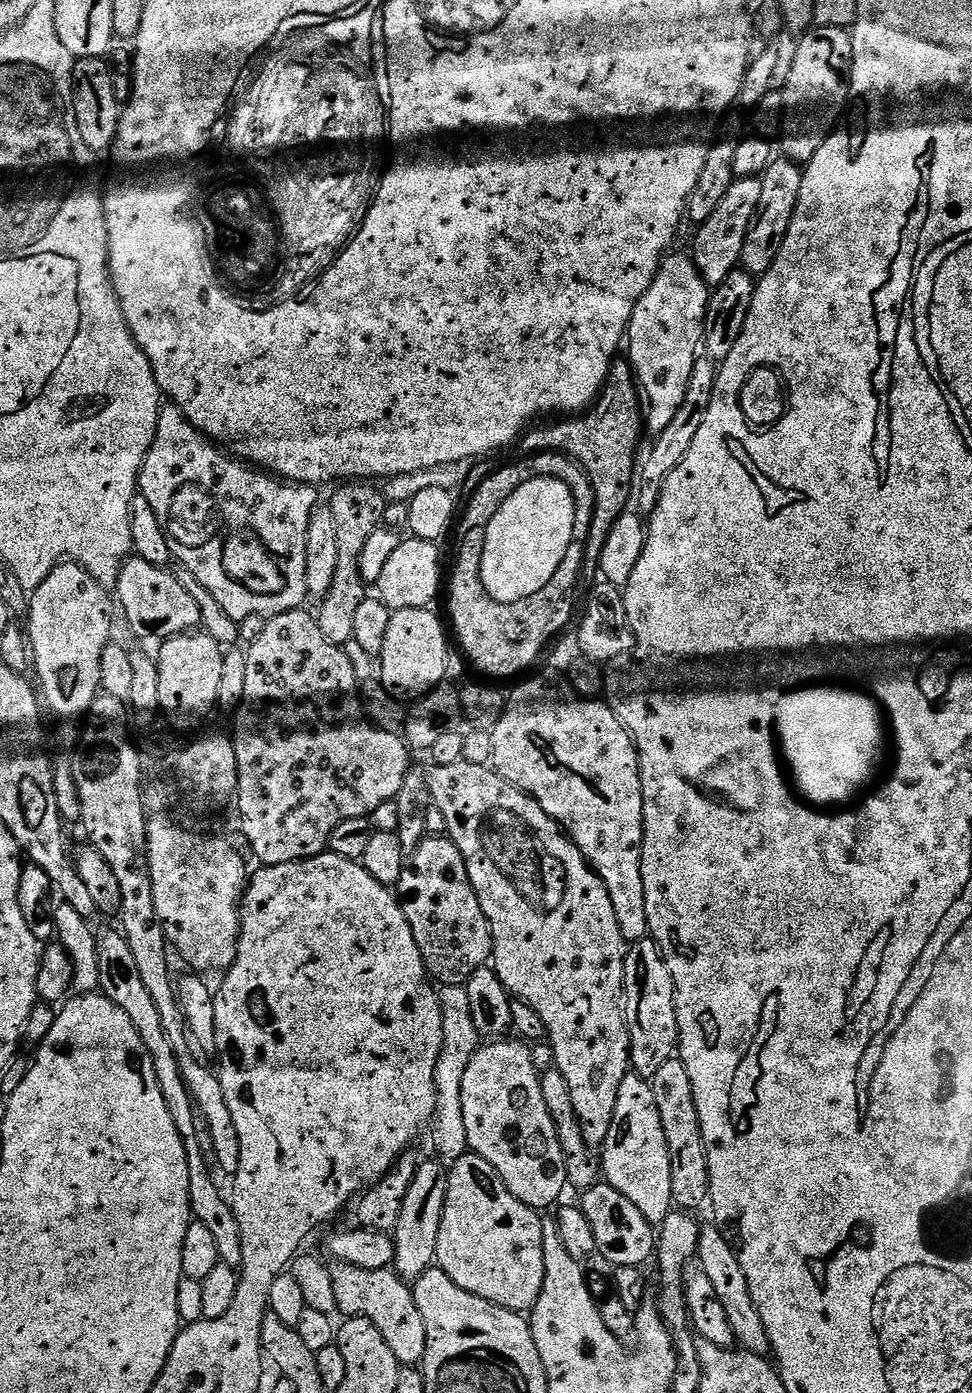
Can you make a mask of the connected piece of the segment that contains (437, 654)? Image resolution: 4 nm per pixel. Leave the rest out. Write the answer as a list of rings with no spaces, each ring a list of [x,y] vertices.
[[[398,608],[393,611],[390,626],[386,626],[382,654],[378,658],[378,679],[390,695],[419,698],[445,683],[450,636],[445,621],[441,620],[428,608]]]

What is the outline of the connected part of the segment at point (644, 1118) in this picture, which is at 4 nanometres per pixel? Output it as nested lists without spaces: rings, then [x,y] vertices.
[[[633,1072],[624,1076],[618,1088],[606,1142],[600,1148],[601,1173],[605,1183],[634,1203],[653,1226],[664,1224],[674,1210],[670,1177],[672,1159],[653,1088],[645,1077]]]

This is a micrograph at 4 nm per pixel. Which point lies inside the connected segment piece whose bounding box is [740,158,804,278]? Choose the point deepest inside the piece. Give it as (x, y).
(782, 182)

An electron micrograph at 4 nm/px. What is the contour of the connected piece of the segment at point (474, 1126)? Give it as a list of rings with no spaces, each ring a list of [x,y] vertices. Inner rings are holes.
[[[513,1038],[485,1043],[473,1054],[462,1079],[462,1113],[466,1124],[468,1147],[475,1155],[486,1158],[502,1178],[502,1182],[526,1206],[545,1210],[569,1187],[566,1162],[562,1154],[562,1142],[558,1142],[558,1130],[550,1110],[546,1110],[546,1098],[542,1098],[541,1069],[536,1069],[536,1060],[524,1044]]]

